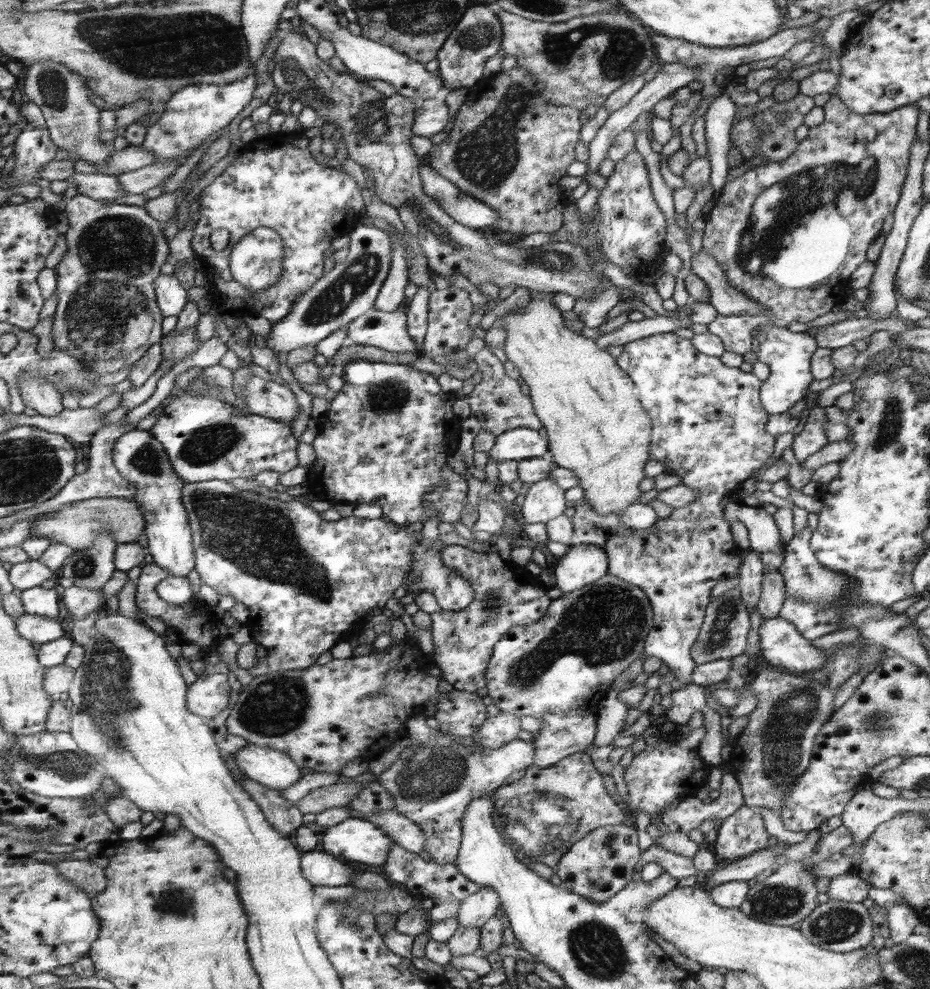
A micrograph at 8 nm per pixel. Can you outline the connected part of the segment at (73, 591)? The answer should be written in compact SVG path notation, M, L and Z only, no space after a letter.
M73 585L65 588L62 604L72 615L72 620L76 621L105 605L102 604L102 598L104 598L102 586L101 588L78 588Z

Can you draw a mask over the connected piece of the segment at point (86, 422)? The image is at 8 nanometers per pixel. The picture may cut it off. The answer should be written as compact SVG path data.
M96 406L93 408L78 408L78 410L64 410L54 418L46 416L26 416L26 414L14 415L8 410L4 416L10 417L12 425L30 425L48 432L63 434L80 446L89 442L92 433L102 427L102 420L108 413L99 412Z

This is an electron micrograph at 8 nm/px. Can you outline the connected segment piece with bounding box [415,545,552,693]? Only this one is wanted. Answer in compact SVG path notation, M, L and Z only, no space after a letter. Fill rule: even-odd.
M446 545L440 549L441 557L453 571L462 575L474 589L474 600L460 611L445 610L436 596L421 591L415 598L418 608L430 616L434 656L432 665L442 671L442 680L454 689L476 693L488 683L485 674L493 657L493 650L514 627L540 621L548 613L550 598L544 585L530 584L528 576L516 576L514 565L504 562L499 553L476 552L458 545Z

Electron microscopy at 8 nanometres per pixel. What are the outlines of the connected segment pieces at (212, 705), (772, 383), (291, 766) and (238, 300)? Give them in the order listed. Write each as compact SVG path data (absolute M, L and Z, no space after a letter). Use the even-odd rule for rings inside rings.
M226 674L198 677L194 684L190 684L187 706L202 718L214 718L228 706L231 692Z
M761 324L755 329L762 332L752 337L751 350L758 356L757 360L770 367L770 375L761 386L761 402L770 416L786 413L807 396L807 388L813 381L812 356L818 348L816 338L806 332L794 333L787 327L771 324Z
M248 743L234 754L241 771L252 780L274 790L283 790L301 780L301 766L288 754Z
M294 142L284 144L274 144L268 150L256 150L256 152L244 152L240 154L233 164L230 164L220 176L208 184L200 193L200 219L194 227L194 234L191 240L191 247L201 259L206 268L205 276L208 284L212 288L214 295L212 301L221 315L229 314L235 317L245 315L264 316L271 324L280 322L293 308L293 302L305 293L306 289L312 288L324 276L322 266L324 254L330 250L330 242L336 236L350 234L351 230L360 223L362 219L362 209L365 207L362 190L357 186L354 178L350 174L340 172L336 168L330 168L318 164L312 157L306 143L303 145ZM261 226L270 227L277 230L283 238L285 256L282 260L282 279L276 281L264 290L250 290L234 279L233 272L230 271L229 256L233 248L242 240ZM224 228L230 233L229 243L222 251L212 249L210 245L210 234L212 230Z

